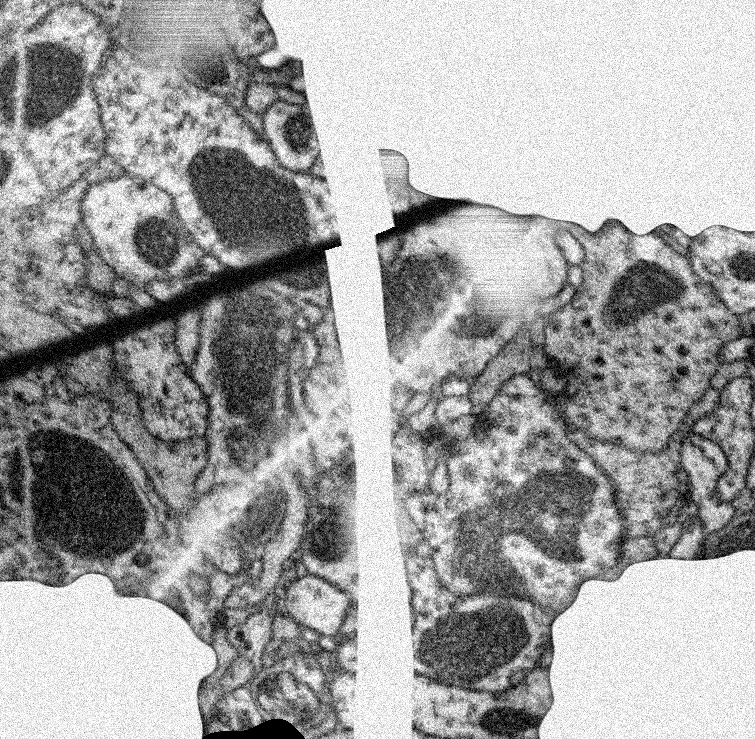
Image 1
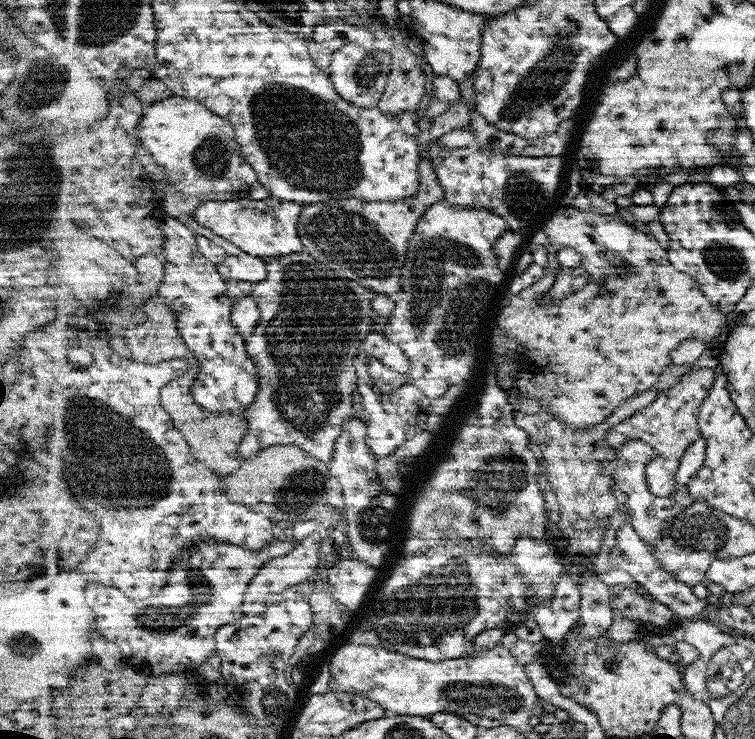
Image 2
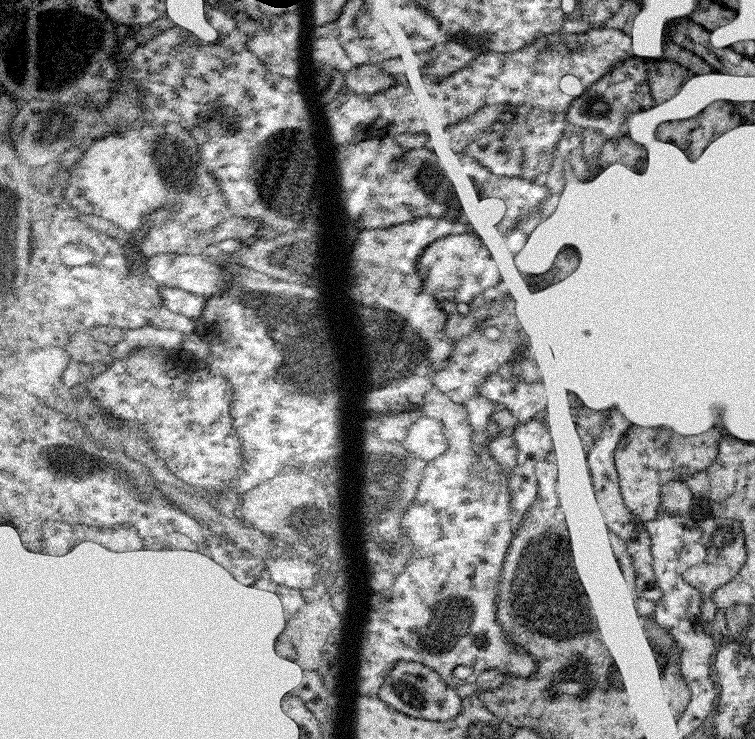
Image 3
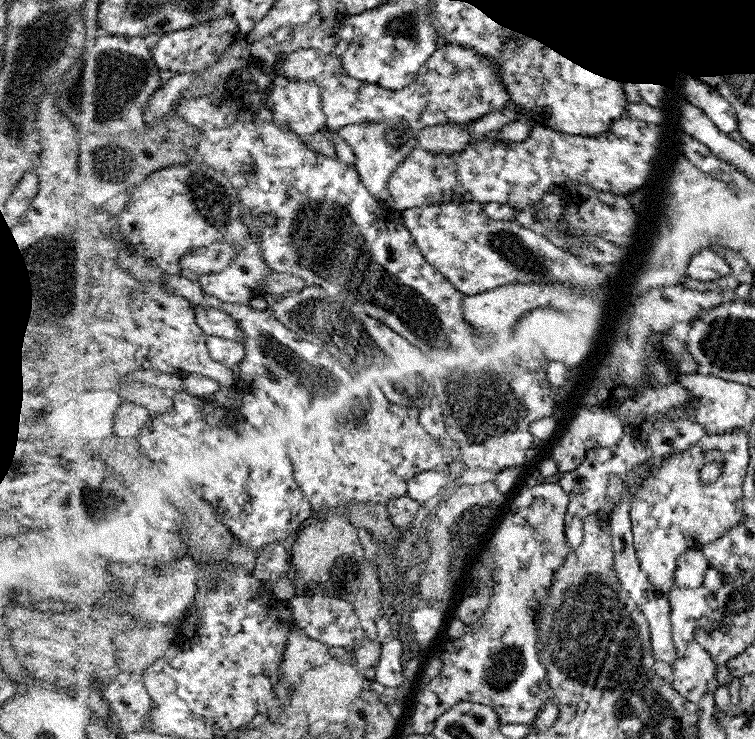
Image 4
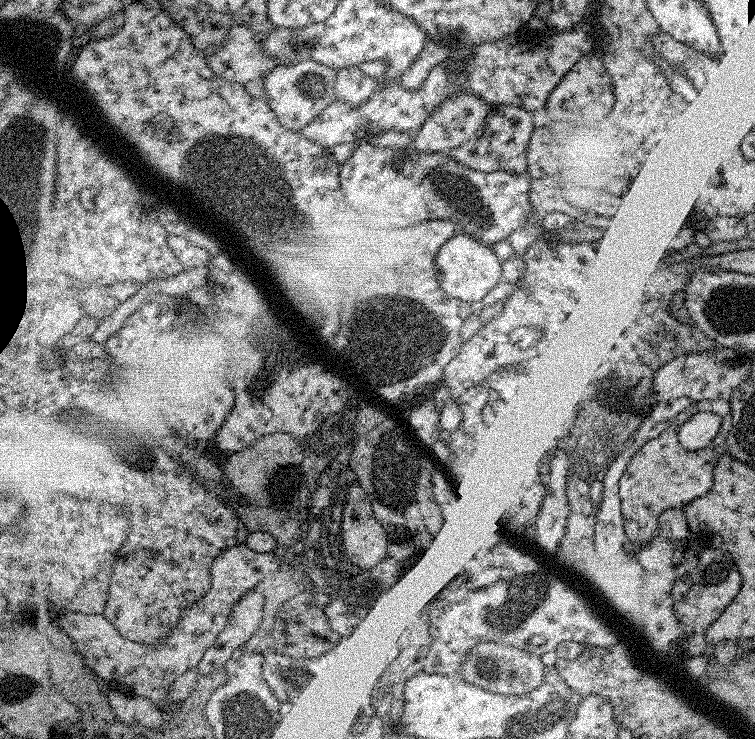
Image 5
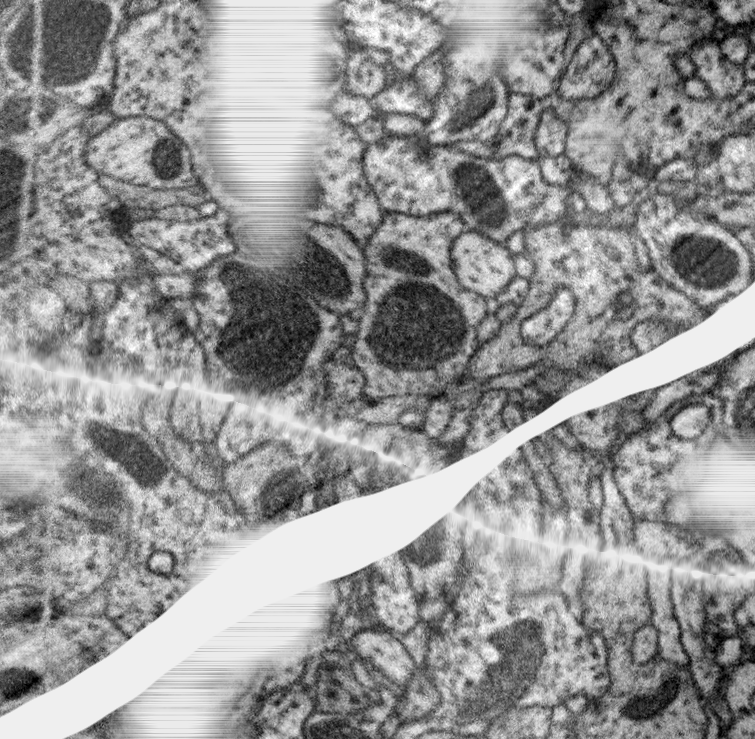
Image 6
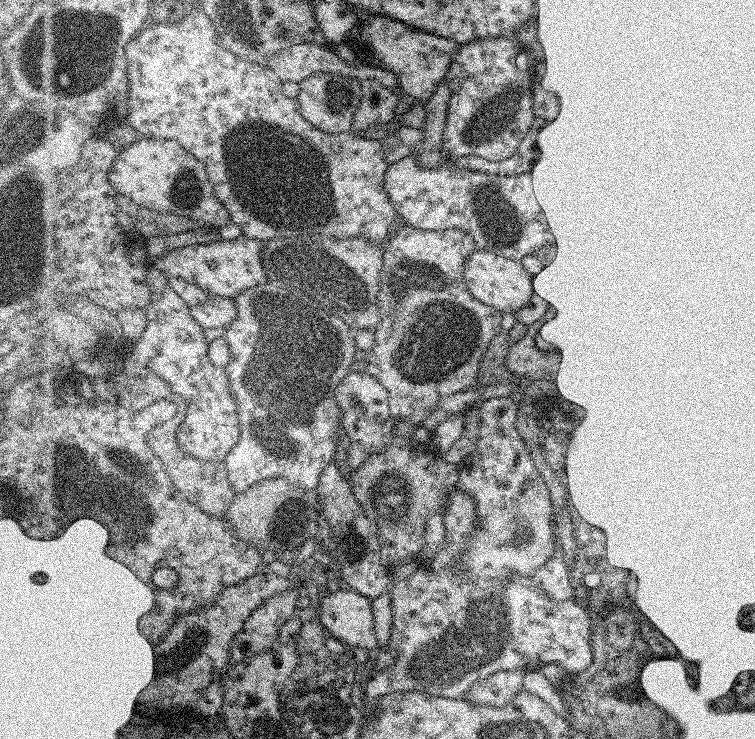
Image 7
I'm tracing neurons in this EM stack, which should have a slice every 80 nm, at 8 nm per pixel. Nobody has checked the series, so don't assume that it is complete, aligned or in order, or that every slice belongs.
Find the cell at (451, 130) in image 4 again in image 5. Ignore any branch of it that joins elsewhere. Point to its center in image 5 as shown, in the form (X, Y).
(353, 87)

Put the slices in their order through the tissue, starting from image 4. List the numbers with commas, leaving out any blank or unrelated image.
4, 3, 5, 6, 7, 2, 1

